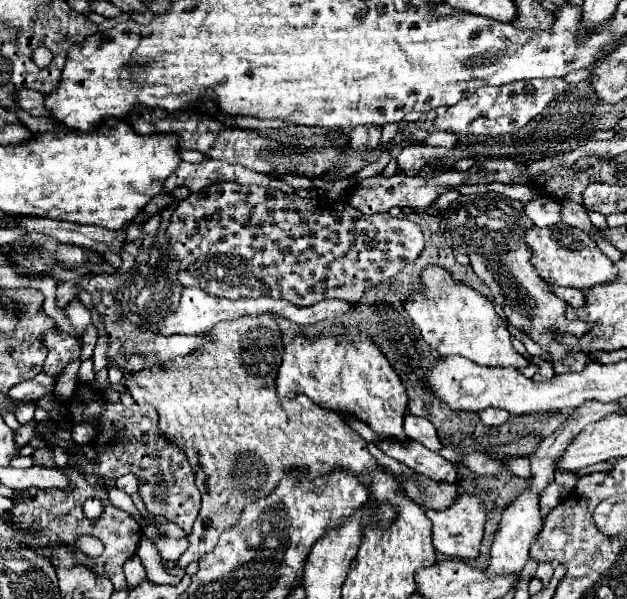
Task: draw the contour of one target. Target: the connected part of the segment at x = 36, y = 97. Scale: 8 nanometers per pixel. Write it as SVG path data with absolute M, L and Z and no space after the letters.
M16 90L16 104L32 116L46 116L44 112L44 94L34 90Z

